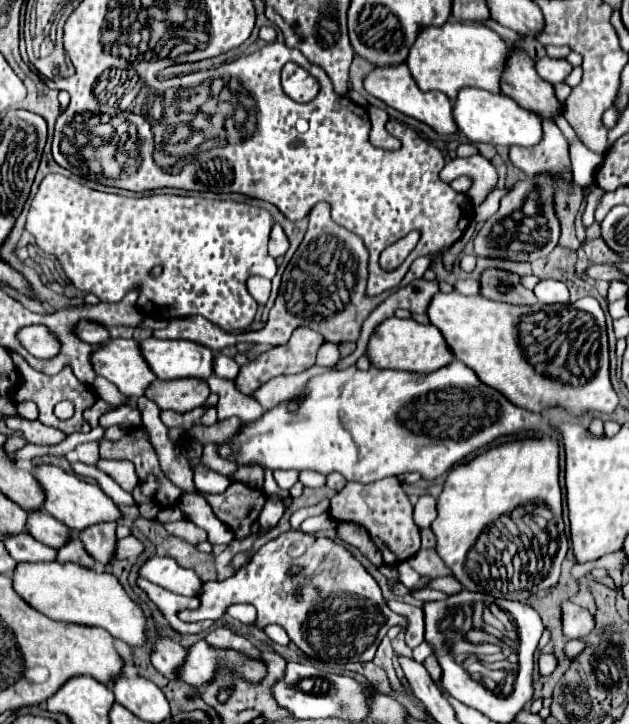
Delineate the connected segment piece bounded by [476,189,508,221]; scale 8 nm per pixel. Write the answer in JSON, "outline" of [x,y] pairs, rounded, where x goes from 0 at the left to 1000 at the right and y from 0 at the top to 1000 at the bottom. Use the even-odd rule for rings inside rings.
{"outline":[[[785,261],[785,264],[769,275],[769,280],[757,289],[757,305],[773,305],[773,302],[779,302],[779,300],[792,291],[792,280],[795,280],[795,275],[798,275],[804,267],[808,267],[808,261]]]}

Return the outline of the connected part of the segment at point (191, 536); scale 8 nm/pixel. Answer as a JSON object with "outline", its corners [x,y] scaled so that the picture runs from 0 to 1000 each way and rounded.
{"outline":[[[280,720],[280,722],[264,722],[261,725],[267,736],[305,750],[305,753],[315,753],[321,747],[328,747],[328,733],[312,728],[305,720]]]}

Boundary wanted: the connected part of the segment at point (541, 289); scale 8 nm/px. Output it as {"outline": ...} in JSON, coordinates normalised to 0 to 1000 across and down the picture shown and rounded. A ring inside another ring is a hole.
{"outline":[[[865,385],[849,396],[849,407],[859,419],[903,419],[903,396],[884,385]]]}

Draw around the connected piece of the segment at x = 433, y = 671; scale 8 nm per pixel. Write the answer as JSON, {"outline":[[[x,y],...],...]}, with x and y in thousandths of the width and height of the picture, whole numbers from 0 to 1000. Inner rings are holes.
{"outline":[[[684,905],[684,907],[677,907],[674,910],[674,916],[671,916],[674,921],[677,921],[677,927],[684,930],[684,935],[687,935],[687,941],[700,941],[700,919],[696,919],[696,913],[693,913],[693,907],[690,905]]]}

